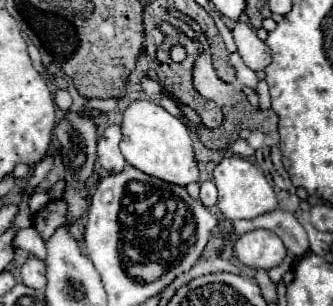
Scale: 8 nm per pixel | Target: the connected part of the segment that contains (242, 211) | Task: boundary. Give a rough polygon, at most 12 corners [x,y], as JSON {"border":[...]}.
{"border":[[224,158],[214,168],[218,208],[252,220],[278,208],[262,170]]}

